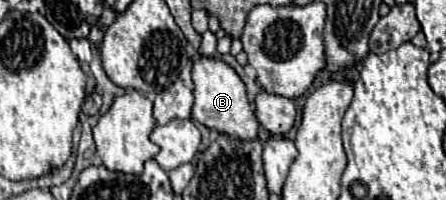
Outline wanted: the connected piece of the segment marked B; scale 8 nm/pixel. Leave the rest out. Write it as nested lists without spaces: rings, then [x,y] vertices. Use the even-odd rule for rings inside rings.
[[[200,57],[200,61],[196,61],[192,67],[192,79],[194,79],[192,119],[206,125],[208,129],[216,129],[218,133],[226,133],[234,139],[258,139],[260,123],[254,115],[254,109],[248,103],[242,79],[230,65],[226,65],[220,59]]]

